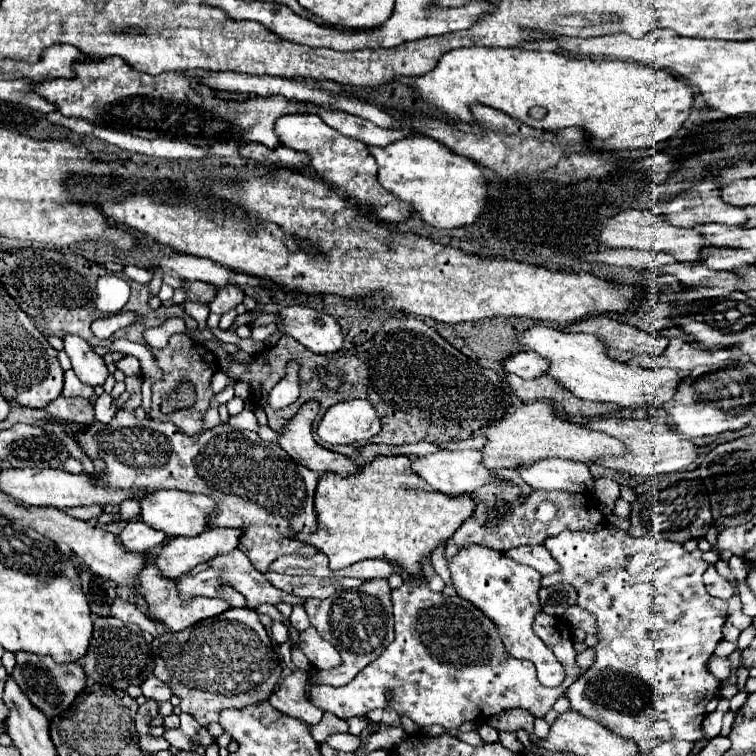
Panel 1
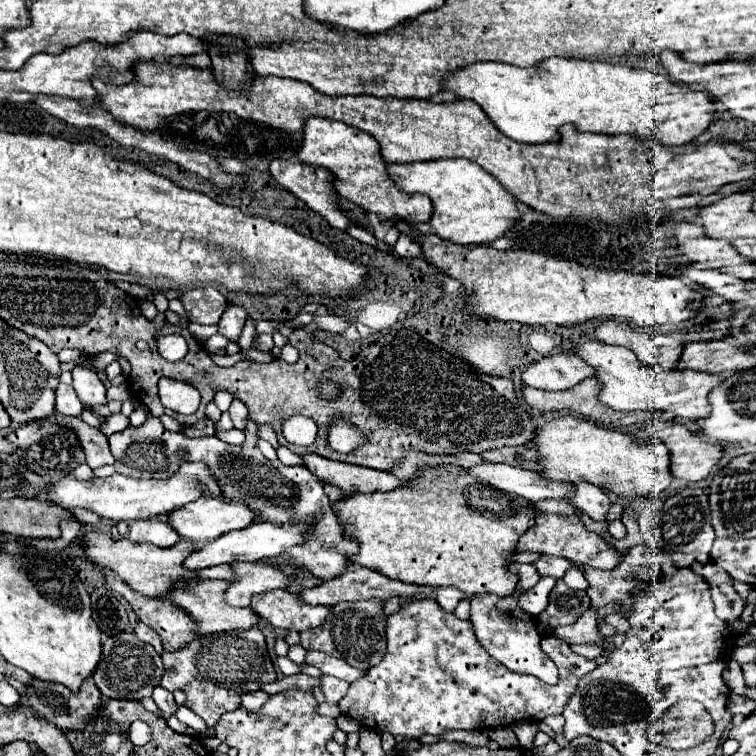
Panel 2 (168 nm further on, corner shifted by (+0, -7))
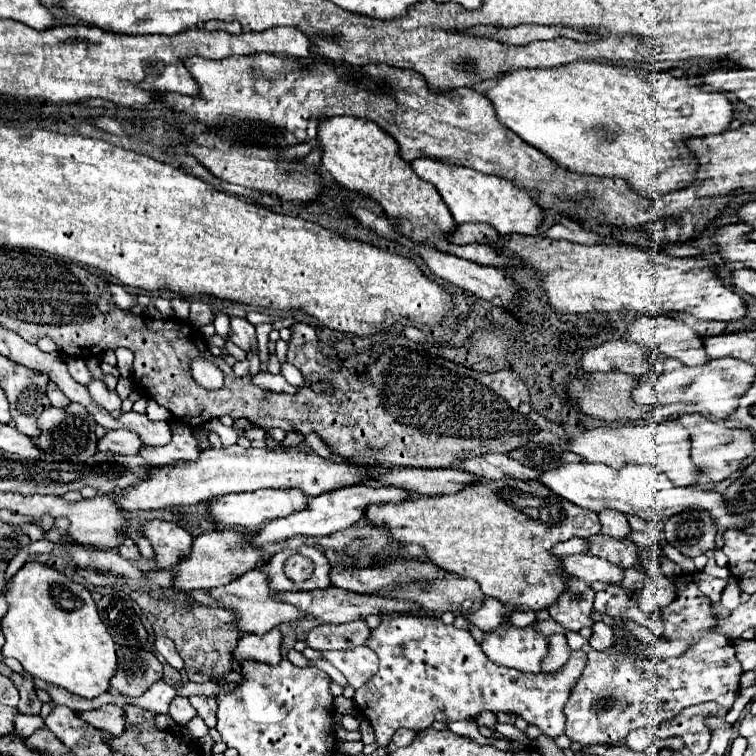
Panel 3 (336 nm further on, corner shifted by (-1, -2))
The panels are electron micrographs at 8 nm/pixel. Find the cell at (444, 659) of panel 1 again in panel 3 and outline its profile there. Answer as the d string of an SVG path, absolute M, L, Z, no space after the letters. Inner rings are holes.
M391 614L383 616L381 624L371 632L367 646L379 656L379 672L355 692L355 704L359 706L361 714L371 722L377 736L377 746L385 748L391 742L391 736L399 728L409 730L425 730L433 722L453 722L453 720L467 720L477 718L481 712L489 710L497 712L513 712L521 716L527 724L533 724L541 730L541 734L549 738L557 738L565 730L565 714L563 706L571 694L571 688L579 680L585 664L587 654L583 650L575 650L567 664L553 672L553 674L525 674L519 670L503 668L493 664L481 650L481 646L473 640L471 632L459 630L455 626L447 626L441 618L435 616L417 616L417 614Z

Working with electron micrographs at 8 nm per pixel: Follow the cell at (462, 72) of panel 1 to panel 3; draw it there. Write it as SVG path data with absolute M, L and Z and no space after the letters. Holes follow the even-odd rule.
M571 62L557 68L515 70L493 80L485 96L493 102L497 118L507 128L547 154L561 168L579 174L623 178L637 194L651 200L695 182L699 162L687 148L687 138L725 132L733 122L733 104L723 92L703 92L667 72L653 74L607 62Z

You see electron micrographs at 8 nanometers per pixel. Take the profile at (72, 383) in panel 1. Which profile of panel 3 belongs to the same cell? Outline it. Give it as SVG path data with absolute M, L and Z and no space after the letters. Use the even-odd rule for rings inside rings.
M53 382L47 384L47 398L49 398L49 402L51 402L53 406L57 406L57 408L65 408L65 406L69 404L69 398L67 398Z

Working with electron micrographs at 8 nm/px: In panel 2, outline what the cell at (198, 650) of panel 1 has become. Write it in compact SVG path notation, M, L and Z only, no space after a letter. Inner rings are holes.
M254 627L250 631L200 635L194 641L190 641L184 649L172 653L164 651L162 661L162 687L170 691L184 691L188 709L202 717L208 727L214 727L222 713L238 709L242 695L258 691L264 683L276 681L276 671L268 657L264 635Z

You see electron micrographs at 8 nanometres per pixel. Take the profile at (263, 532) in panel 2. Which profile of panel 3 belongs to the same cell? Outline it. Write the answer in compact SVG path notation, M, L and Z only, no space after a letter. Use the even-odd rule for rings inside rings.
M357 484L357 486L349 486L349 488L341 488L341 490L333 490L321 496L315 496L309 500L309 508L289 514L287 518L277 518L277 520L269 520L265 524L265 528L255 534L253 542L255 544L267 544L267 542L281 542L287 540L295 534L303 534L303 536L327 536L339 530L345 530L353 524L357 524L359 520L365 518L367 506L371 504L387 504L387 502L403 502L403 500L411 500L415 494L407 494L405 490L397 490L397 486L365 486L365 484Z

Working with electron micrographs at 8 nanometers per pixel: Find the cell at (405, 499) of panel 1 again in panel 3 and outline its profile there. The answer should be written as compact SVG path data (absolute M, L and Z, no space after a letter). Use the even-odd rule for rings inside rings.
M515 478L481 480L451 496L419 496L401 504L379 504L367 508L367 522L373 526L385 524L385 530L399 542L413 542L427 550L431 562L447 570L453 576L473 578L479 582L485 596L497 598L507 606L507 620L515 610L547 610L567 590L569 574L561 566L561 558L551 550L557 542L565 542L573 536L591 538L599 532L599 518L595 512L579 508L551 490L535 482L521 482Z

